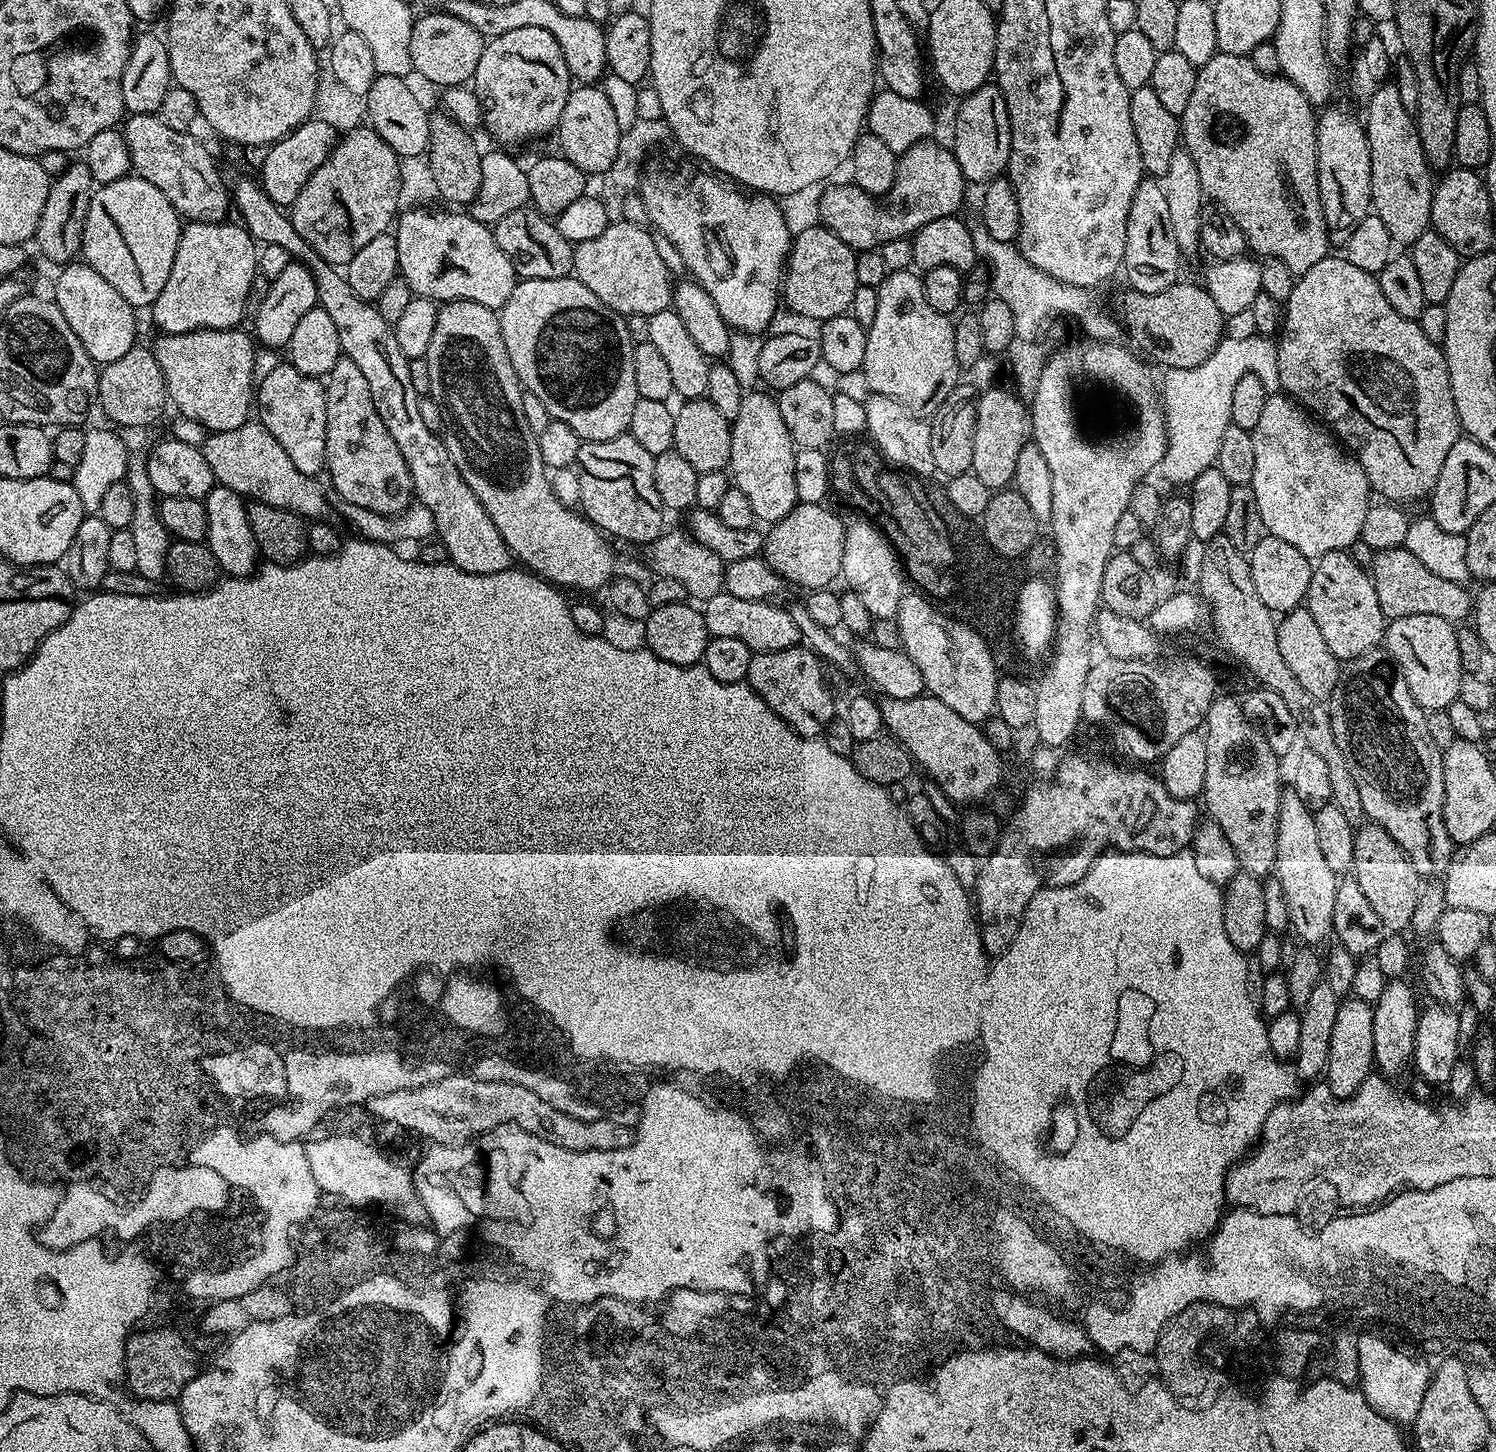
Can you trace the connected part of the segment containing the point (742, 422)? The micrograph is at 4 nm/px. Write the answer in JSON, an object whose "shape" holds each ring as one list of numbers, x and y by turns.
{"shape":[[749,391,741,410,730,420,732,437,728,468,731,483,746,494,757,521,765,520,765,525,771,526,786,518,798,503,798,486,794,486,794,458,798,448,793,444,790,430,779,412,777,397,760,391]]}

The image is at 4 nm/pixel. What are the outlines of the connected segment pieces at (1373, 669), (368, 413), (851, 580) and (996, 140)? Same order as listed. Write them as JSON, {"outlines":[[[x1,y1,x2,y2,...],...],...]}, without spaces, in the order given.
{"outlines":[[[1383,647,1372,648,1366,654,1347,661,1341,667,1338,686,1326,701,1334,738,1349,764,1350,774,1358,784,1365,817,1382,826,1390,838,1412,859,1414,870,1421,878,1440,878,1448,870,1448,861,1454,855,1450,834,1446,834,1444,821,1444,783,1442,782,1442,749,1430,742,1426,734,1425,709,1414,702,1406,678,1402,678,1392,656]],[[341,355,326,375,325,400,332,400,332,432,326,432,325,460,334,456,334,475,328,478,340,496,400,496,406,492,409,468,390,432,374,410,370,386,358,365]],[[856,518,844,529,844,571,842,580,847,587,866,605,866,610,875,619,890,619,895,617,900,599,906,595,903,588,904,576,900,557,897,556,891,542,880,531,871,519]],[[994,82,984,84,969,96,963,97,956,108,956,129,952,132,950,151,955,156,969,185,983,186,1005,175,1012,153,1010,114,1006,110,1006,98]]]}

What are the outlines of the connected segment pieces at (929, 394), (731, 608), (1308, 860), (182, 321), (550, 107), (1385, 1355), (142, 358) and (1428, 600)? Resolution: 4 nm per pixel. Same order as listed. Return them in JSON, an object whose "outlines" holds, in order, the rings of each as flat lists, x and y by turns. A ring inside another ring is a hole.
{"outlines":[[[915,271,889,272,888,277,876,289,878,310,874,313,874,322,866,329,866,354,864,355,863,372,872,392,886,394,894,398,910,414,921,418,931,418,946,402,946,398,961,383,962,369,958,358,954,358,953,321,944,316,930,302,926,302,926,290,923,279]],[[723,591,708,600,703,605,702,611,711,637,737,638,753,653,790,649,802,642,801,632,790,618,788,609,780,608,778,604,769,601,749,602]],[[1288,790,1280,797,1278,810,1278,854,1274,878,1282,882,1282,894,1286,894,1286,910,1290,910,1290,928,1301,936,1303,943,1308,946,1320,946,1324,939,1332,936,1332,919,1334,918,1334,894,1338,883,1338,874,1330,870,1330,865,1322,855,1318,843,1318,826,1313,809,1298,798,1295,792]],[[188,222,180,229,178,250,174,254,174,266,170,266,170,278,162,286,162,294,150,306,152,320,164,334,186,334,203,328,235,328,246,315,252,292,252,279,257,279,257,241,239,223,197,224]],[[522,26,522,30,510,30,510,34,488,40,482,50,482,58,478,58,478,70,473,74,470,84,480,99,483,127,488,127,489,134,500,146,520,144,531,136,544,136,547,132,555,133,560,127,566,98,570,98,574,87,562,46,558,46,550,30,542,30,538,26]],[[1376,1333,1365,1336,1354,1351,1354,1364,1358,1366,1360,1391,1383,1417,1400,1426,1413,1425,1431,1382,1432,1370,1408,1353,1389,1343,1387,1337]],[[137,346,126,350,118,362,110,362,99,369,96,381,96,400,117,429,148,428,164,412,169,403,162,368,158,366,155,351,151,347]],[[1403,546,1376,552,1370,565,1370,575,1385,619,1397,620,1411,614,1435,614,1440,618,1460,622,1463,621,1460,619,1467,615,1469,617,1473,611,1474,600,1465,585,1437,576]]]}

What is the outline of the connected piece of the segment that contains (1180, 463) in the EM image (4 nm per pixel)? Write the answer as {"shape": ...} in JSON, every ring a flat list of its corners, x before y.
{"shape":[[1254,335,1245,339,1224,338,1214,349,1213,353,1202,362,1200,366,1190,369,1167,369,1164,376,1164,392,1162,388,1162,407,1164,421,1168,431,1168,445,1164,460,1158,465,1159,471,1164,471,1164,476,1172,484,1191,486,1194,478,1202,474,1202,470,1213,467,1218,458,1218,449,1222,442,1222,434,1233,424,1231,418,1231,402,1233,401,1234,386,1244,374,1256,374,1262,380,1269,394,1281,391,1278,378,1278,354,1276,345,1269,337]]}

